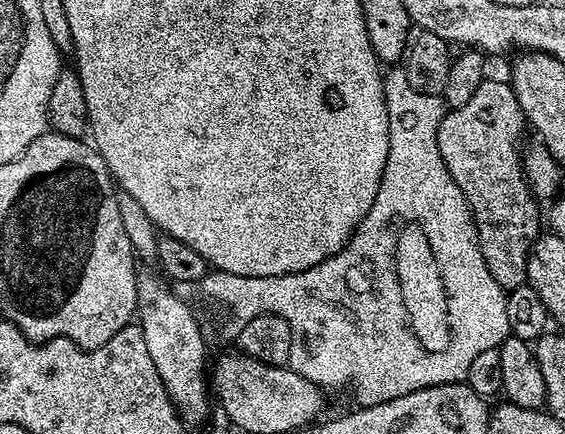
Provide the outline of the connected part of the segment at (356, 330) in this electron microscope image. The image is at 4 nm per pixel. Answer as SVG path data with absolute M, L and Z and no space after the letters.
M402 67L389 72L383 79L385 103L389 111L389 155L385 159L385 171L381 175L381 183L377 187L377 199L373 199L373 207L369 207L369 215L361 219L355 234L347 240L345 247L337 251L329 259L317 263L317 267L309 267L305 271L297 271L287 275L287 322L291 332L291 346L287 365L297 375L309 379L324 391L330 389L348 389L355 396L355 405L376 405L389 399L397 399L401 395L409 395L413 391L421 391L434 385L453 385L468 380L467 372L475 365L475 360L482 353L498 350L499 346L510 334L509 314L505 311L507 293L489 275L489 267L485 267L485 259L481 255L481 247L477 239L475 222L471 220L471 209L467 205L461 187L449 175L445 163L441 159L441 151L437 147L437 127L441 127L441 119L445 112L442 96L434 93L422 93L409 87L407 70Z

